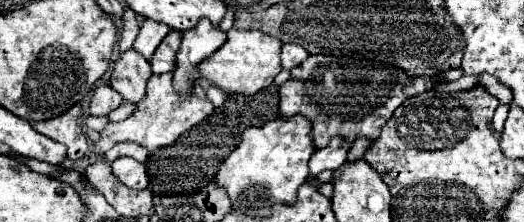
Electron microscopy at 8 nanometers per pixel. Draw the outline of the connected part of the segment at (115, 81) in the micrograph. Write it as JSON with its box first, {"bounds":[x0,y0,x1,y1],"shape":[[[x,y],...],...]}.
{"bounds":[110,49,150,103],"shape":[[[128,49],[126,53],[118,55],[118,61],[114,63],[112,81],[110,85],[132,103],[138,103],[146,93],[146,83],[150,79],[150,63],[142,59],[134,49]]]}

